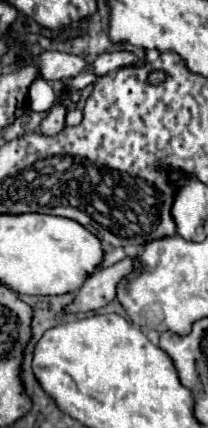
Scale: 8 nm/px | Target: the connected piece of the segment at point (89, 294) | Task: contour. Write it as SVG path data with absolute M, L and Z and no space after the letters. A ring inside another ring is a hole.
M126 256L118 264L90 274L86 282L80 286L80 290L76 292L76 298L68 306L64 306L62 314L72 316L76 312L92 312L112 302L116 298L118 282L130 272L130 268L132 268L132 260Z

